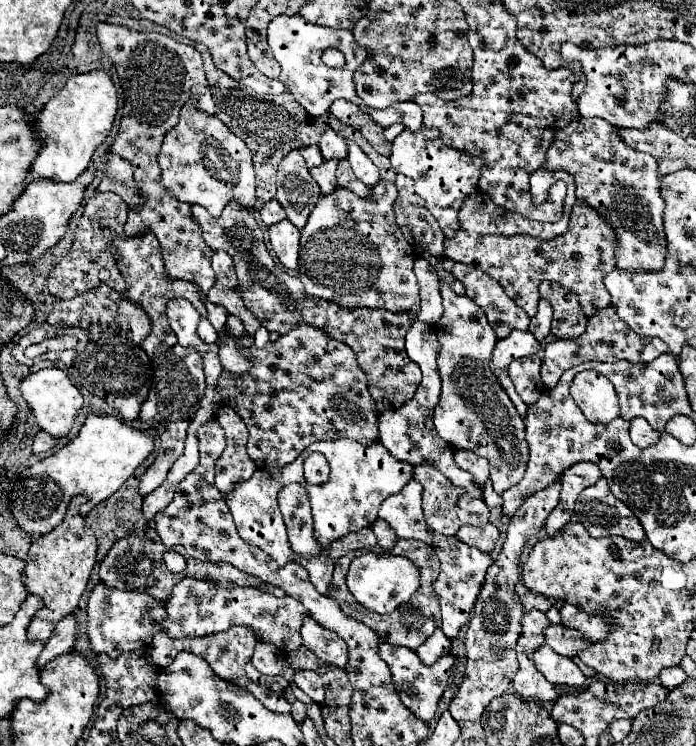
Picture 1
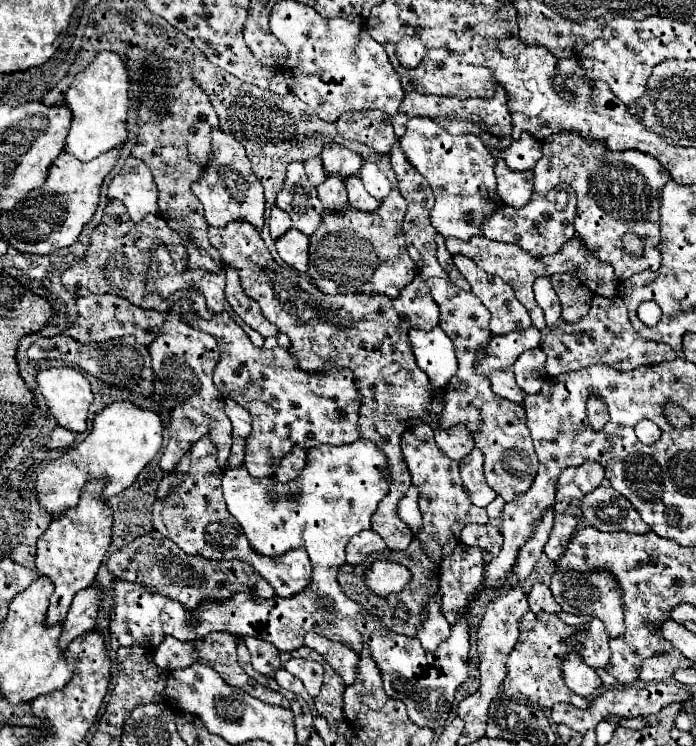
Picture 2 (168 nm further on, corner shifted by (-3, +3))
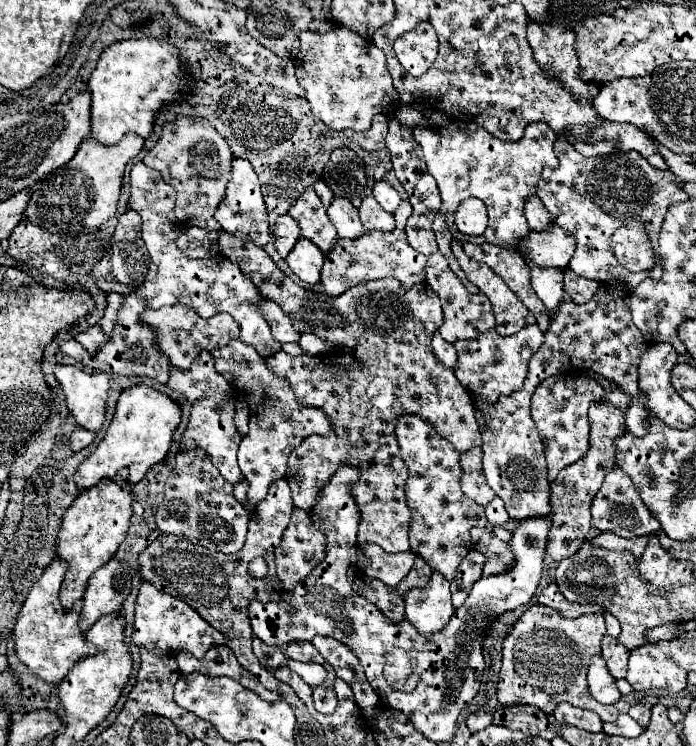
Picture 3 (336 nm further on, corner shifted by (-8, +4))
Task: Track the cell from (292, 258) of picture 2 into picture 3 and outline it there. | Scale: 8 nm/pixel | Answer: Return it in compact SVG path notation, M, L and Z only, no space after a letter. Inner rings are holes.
M303 237L297 241L297 245L293 247L293 253L289 253L287 263L291 267L291 271L305 283L319 283L321 281L321 267L323 267L323 259L325 255L321 253L321 249L317 249L317 245L305 241Z

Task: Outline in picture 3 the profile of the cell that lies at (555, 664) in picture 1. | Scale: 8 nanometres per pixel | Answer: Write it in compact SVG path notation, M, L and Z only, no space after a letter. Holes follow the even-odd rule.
M595 655L589 663L589 693L593 695L593 699L597 699L599 703L605 705L615 705L621 699L621 693L615 685L615 679L611 677L605 659L601 655Z

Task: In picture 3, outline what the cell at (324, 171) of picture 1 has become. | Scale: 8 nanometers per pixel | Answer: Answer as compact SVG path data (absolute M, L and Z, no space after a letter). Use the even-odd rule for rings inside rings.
M335 197L331 207L327 209L329 221L335 225L337 235L341 239L357 239L365 233L361 221L359 221L359 213L353 205L349 205L349 201L341 201L341 197Z

